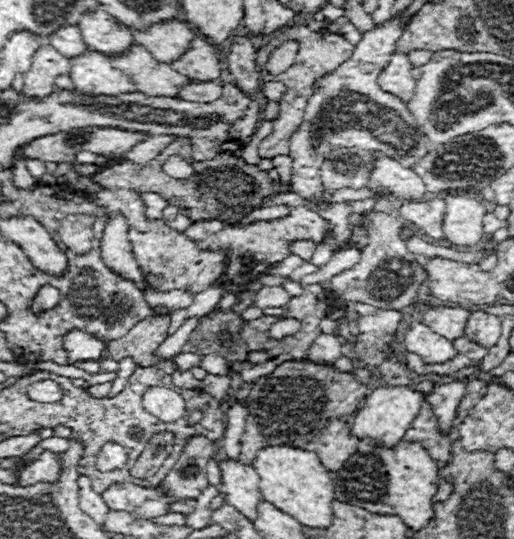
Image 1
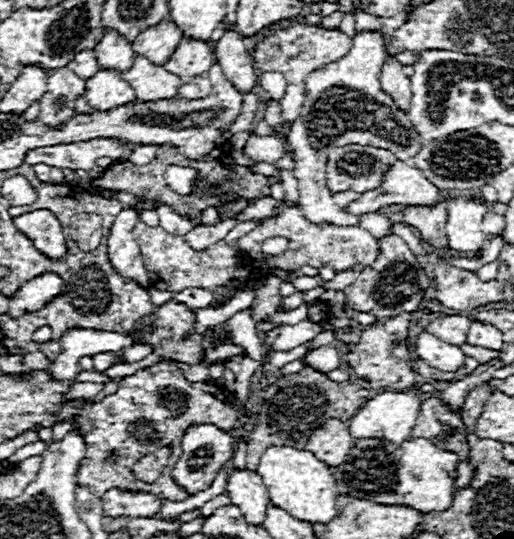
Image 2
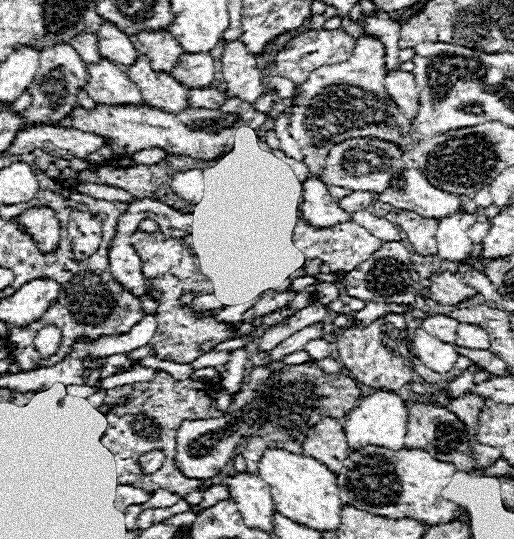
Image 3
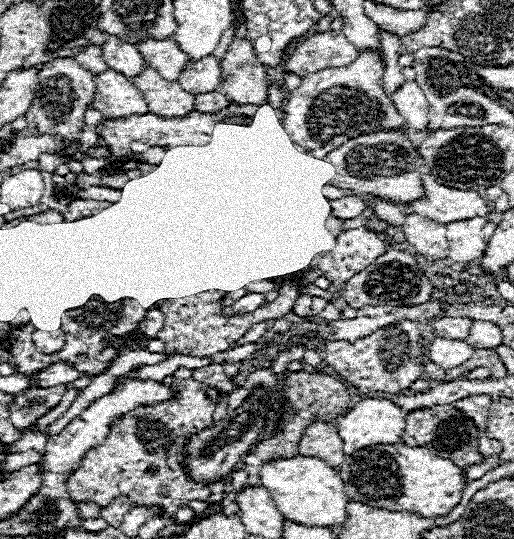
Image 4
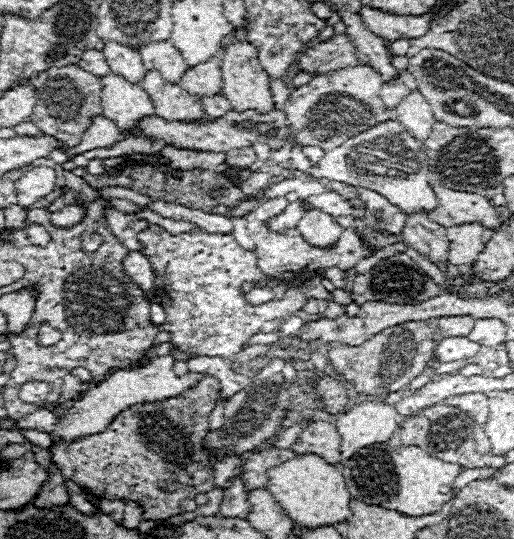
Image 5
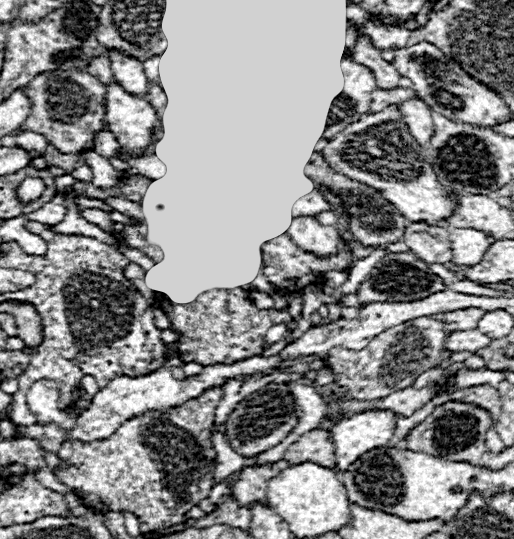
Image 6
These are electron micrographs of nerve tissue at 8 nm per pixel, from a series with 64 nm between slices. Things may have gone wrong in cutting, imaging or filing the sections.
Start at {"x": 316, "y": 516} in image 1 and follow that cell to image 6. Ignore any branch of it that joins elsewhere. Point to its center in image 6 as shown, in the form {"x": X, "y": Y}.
{"x": 312, "y": 498}

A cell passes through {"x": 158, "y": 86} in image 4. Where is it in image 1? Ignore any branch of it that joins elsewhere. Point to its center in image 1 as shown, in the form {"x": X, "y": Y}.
{"x": 157, "y": 80}

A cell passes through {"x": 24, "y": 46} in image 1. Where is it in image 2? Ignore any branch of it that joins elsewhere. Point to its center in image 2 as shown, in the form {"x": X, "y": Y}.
{"x": 28, "y": 88}

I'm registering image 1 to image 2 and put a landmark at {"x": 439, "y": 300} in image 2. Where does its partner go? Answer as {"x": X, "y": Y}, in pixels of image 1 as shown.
{"x": 439, "y": 293}

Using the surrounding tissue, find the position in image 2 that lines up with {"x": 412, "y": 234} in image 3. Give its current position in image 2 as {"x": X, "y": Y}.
{"x": 421, "y": 233}

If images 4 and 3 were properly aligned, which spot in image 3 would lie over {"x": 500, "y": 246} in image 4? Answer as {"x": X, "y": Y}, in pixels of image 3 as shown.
{"x": 489, "y": 249}

